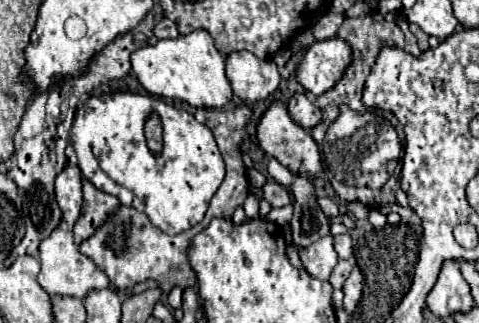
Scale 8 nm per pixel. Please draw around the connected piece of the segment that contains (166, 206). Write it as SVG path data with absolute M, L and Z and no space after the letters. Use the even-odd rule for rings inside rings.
M109 92L91 96L75 114L71 144L77 152L83 176L95 188L113 194L125 206L145 212L151 222L167 234L179 234L199 224L207 212L209 200L225 178L223 156L211 130L199 124L193 114L149 94ZM151 114L157 114L163 126L163 152L159 158L155 158L145 144L145 122Z

